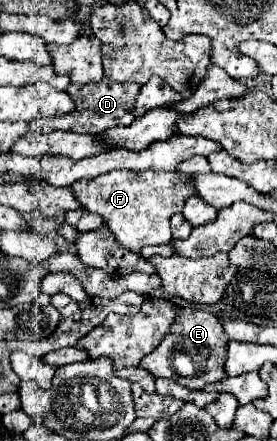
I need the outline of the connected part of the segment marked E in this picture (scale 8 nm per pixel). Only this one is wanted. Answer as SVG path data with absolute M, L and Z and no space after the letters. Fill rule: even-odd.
M180 308L176 322L170 326L170 332L164 336L164 340L148 354L142 358L140 366L150 370L156 378L170 378L190 390L200 390L204 388L208 382L220 382L222 378L228 378L226 370L224 370L224 362L226 362L226 348L228 348L228 334L222 330L220 320L216 318L216 314L208 312L208 310L198 310L198 308ZM176 354L186 354L192 364L194 364L194 372L192 376L182 376L176 366L174 366L174 358Z

